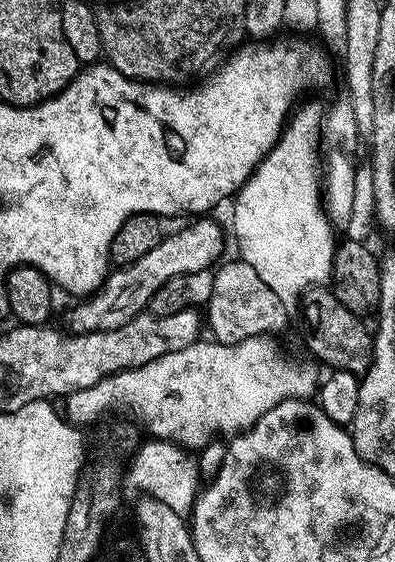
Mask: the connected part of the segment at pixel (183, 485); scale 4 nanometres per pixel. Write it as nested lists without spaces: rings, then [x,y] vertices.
[[[147,439],[147,442],[141,445],[134,450],[136,453],[131,466],[126,466],[126,488],[136,489],[136,494],[165,503],[165,507],[171,507],[180,515],[190,514],[195,505],[195,498],[201,492],[201,478],[196,458],[188,450],[174,445],[171,441]]]

